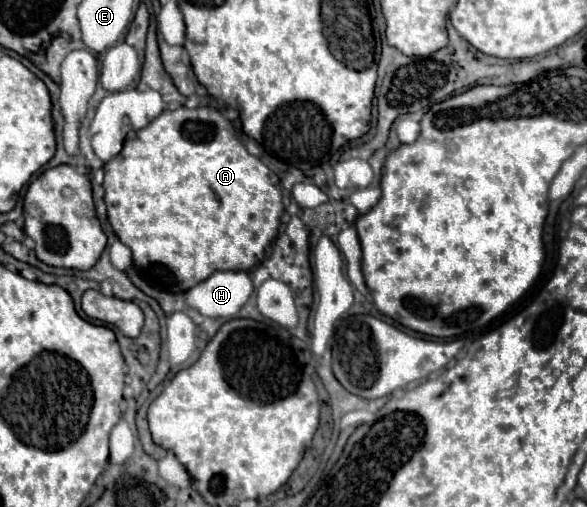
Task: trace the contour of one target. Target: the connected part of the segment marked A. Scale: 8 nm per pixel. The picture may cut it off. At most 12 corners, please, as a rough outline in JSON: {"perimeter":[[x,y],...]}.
{"perimeter":[[210,107],[166,109],[103,169],[140,277],[250,271],[284,211]]}

